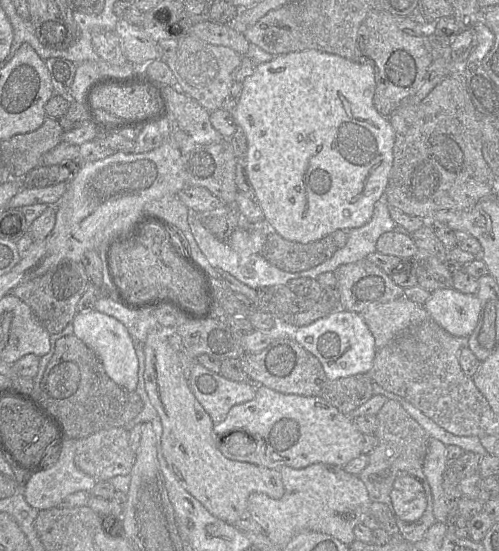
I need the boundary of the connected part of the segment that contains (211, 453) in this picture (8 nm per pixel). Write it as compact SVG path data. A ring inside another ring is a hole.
M162 328L152 330L143 350L145 389L162 423L163 455L182 487L213 516L231 525L243 514L249 514L248 498L252 493L281 498L284 485L278 469L228 459L217 448L212 437L215 424L192 393L179 358L169 344L168 332Z

